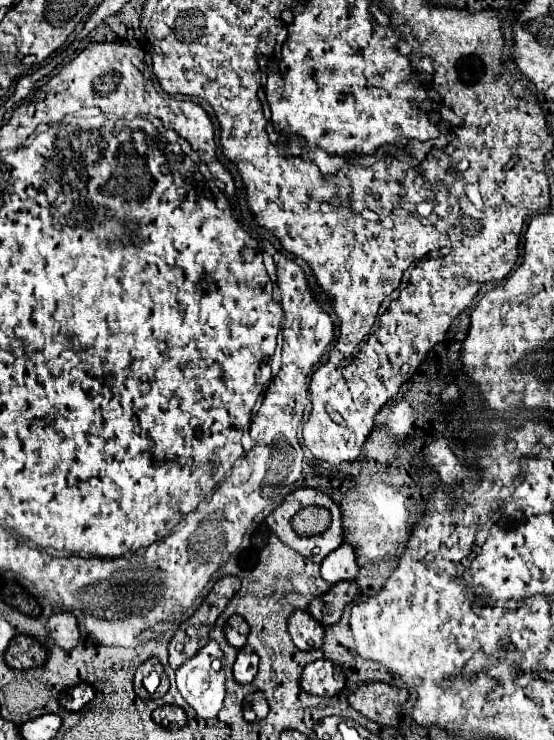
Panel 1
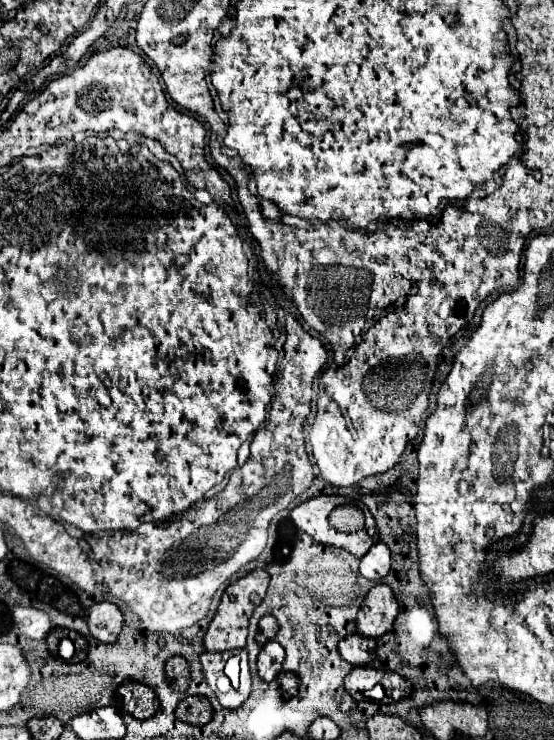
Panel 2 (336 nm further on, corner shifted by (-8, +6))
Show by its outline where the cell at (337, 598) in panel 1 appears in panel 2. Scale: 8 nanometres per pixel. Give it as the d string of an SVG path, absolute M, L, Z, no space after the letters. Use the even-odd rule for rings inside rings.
M374 585L364 597L362 607L356 615L356 629L360 635L378 637L390 631L392 621L398 613L398 601L388 585Z

